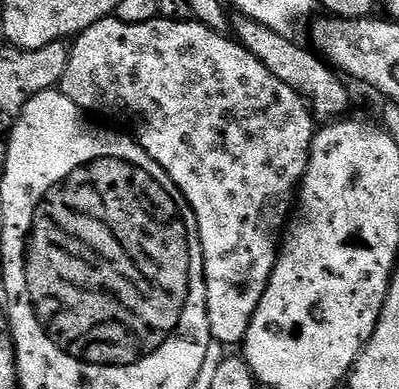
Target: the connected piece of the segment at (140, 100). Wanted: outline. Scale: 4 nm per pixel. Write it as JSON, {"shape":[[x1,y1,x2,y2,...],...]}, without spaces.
{"shape":[[108,18,89,26,85,31,74,37,70,45,71,57,67,63,67,69,61,81,61,90,84,113,100,112,103,116,112,116,123,124,132,128,135,143,140,144,173,178,173,182,185,194,189,206,199,223,201,234,201,246,203,247,203,265,205,266,205,286,207,287,207,313,209,314,209,326,211,327,211,339,216,345,235,344,242,345,247,337,249,322,261,302,261,298,267,289,267,280,273,274,275,261,279,259,281,237,289,223,289,217,293,212,293,205,297,200,297,193,303,182,303,175,311,161,311,144,315,140,317,120,313,115,307,101,300,98,295,91,281,78,273,78,265,66,250,52,244,48,238,40,222,32,215,32,212,28,206,28,204,24,189,20,150,20,144,24,126,24,114,18]]}

